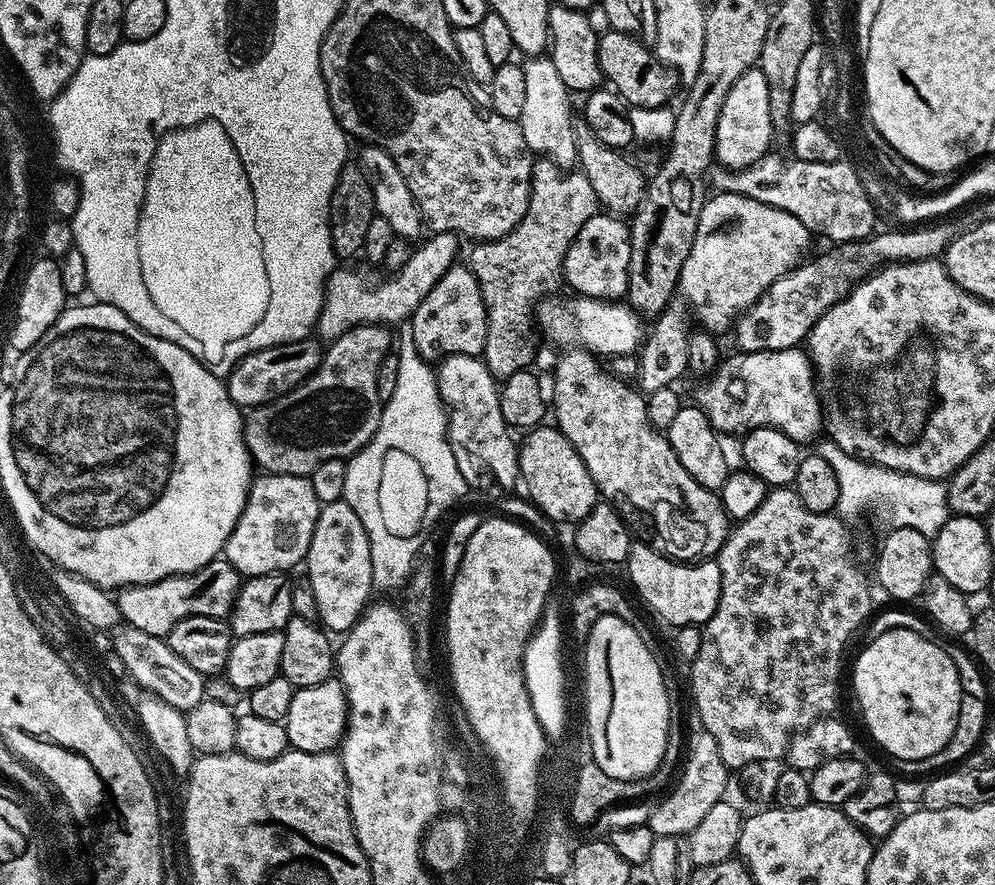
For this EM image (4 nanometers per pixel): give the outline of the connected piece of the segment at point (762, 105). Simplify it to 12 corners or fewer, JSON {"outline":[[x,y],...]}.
{"outline":[[757,66],[730,86],[715,159],[729,170],[769,155],[770,90]]}

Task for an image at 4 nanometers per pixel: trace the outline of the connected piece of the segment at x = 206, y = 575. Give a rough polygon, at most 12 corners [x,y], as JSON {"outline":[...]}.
{"outline":[[223,558],[119,589],[129,628],[167,638],[191,616],[222,620],[242,577]]}

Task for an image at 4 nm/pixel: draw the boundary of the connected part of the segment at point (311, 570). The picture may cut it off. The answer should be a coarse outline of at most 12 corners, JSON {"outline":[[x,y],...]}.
{"outline":[[323,505],[306,557],[318,620],[347,634],[369,607],[370,538]]}

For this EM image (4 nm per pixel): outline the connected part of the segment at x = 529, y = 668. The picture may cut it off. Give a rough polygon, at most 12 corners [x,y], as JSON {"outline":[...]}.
{"outline":[[544,607],[523,656],[524,681],[548,742],[566,732],[562,624]]}

